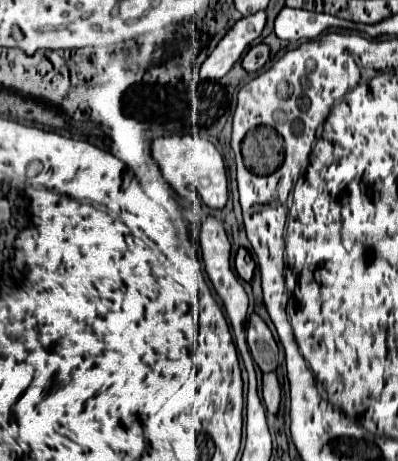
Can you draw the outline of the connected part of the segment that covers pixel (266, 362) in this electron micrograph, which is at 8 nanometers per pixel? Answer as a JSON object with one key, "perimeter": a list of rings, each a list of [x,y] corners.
{"perimeter":[[[256,313],[252,315],[252,319],[248,323],[248,345],[250,345],[254,361],[258,363],[258,367],[264,373],[276,371],[276,367],[280,363],[278,343],[274,341],[268,325]]]}

